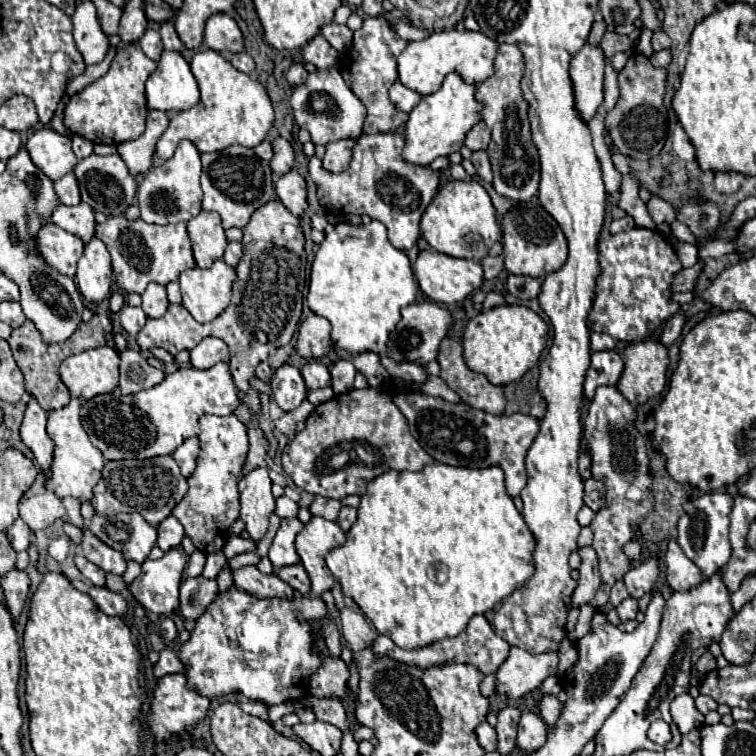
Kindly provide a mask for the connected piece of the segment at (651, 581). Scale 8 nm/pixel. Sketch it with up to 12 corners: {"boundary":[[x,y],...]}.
{"boundary":[[655,559],[633,565],[623,581],[631,597],[653,591],[659,567]]}

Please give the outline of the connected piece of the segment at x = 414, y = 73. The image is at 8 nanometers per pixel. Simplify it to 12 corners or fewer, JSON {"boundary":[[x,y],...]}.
{"boundary":[[439,31],[411,41],[399,81],[435,93],[445,75],[493,75],[497,43],[483,33]]}

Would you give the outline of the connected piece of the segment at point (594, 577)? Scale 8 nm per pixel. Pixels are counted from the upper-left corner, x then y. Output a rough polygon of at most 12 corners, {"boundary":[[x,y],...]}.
{"boundary":[[593,547],[577,549],[583,563],[571,605],[593,601],[601,585]]}

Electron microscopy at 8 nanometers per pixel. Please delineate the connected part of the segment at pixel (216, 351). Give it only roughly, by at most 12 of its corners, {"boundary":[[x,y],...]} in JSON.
{"boundary":[[205,337],[191,351],[191,365],[209,369],[229,361],[227,345]]}

